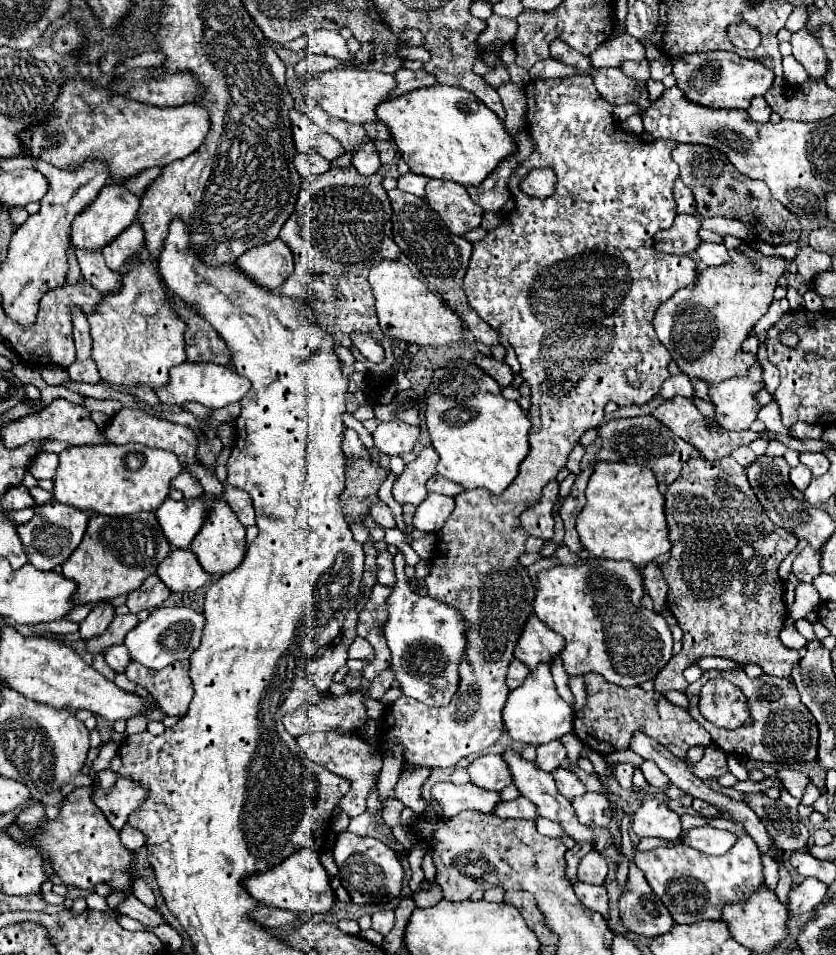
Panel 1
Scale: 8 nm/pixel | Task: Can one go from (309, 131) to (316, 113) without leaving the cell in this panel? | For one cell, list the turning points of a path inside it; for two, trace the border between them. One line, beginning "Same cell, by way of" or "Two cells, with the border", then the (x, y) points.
Two cells, with the border (305, 110), (320, 129), (331, 133), (332, 137), (335, 137), (344, 146), (345, 155), (331, 162)

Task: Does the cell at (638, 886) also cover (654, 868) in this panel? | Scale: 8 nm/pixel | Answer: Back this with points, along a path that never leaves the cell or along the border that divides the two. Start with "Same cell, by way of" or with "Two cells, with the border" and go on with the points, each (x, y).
Two cells, with the border (634, 863), (644, 872), (650, 887), (662, 900), (666, 909), (674, 918), (675, 924)

